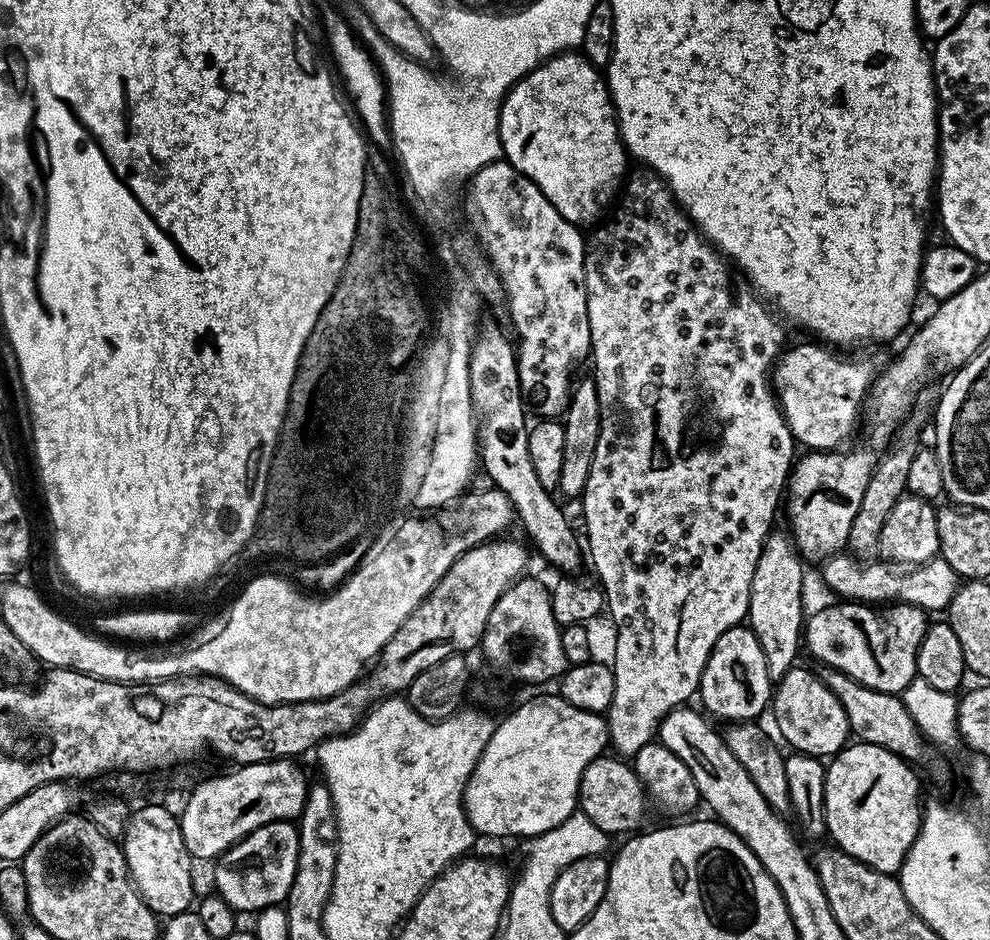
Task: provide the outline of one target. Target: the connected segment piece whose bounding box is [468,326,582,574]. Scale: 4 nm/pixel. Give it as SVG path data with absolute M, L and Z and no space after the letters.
M481 327L472 345L470 394L472 407L478 417L476 446L482 472L492 479L491 487L510 498L515 519L524 532L536 543L538 551L548 564L553 564L560 574L576 574L580 568L582 544L576 541L564 512L552 501L553 493L544 488L530 458L528 443L529 420L524 418L526 401L520 392L520 379L514 346L508 342L505 329Z

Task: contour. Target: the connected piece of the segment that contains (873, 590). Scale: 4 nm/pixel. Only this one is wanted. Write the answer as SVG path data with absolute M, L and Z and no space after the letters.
M851 554L829 556L823 561L824 580L837 592L837 597L848 602L859 602L869 606L884 606L889 602L913 604L925 613L943 613L954 598L958 587L956 572L943 558L928 560L925 564L908 566L901 570L887 562L861 563Z

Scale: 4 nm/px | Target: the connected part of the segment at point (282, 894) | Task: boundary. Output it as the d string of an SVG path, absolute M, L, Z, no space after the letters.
M287 820L254 830L245 840L240 840L215 861L215 891L237 913L255 914L264 908L283 905L294 882L294 870L298 866L298 828Z

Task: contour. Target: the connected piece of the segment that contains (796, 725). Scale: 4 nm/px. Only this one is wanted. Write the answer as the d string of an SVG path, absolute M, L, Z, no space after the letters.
M794 666L775 685L770 701L770 716L776 719L779 739L797 753L817 758L831 758L849 743L850 729L846 710L838 702L819 675L807 672L801 666Z

